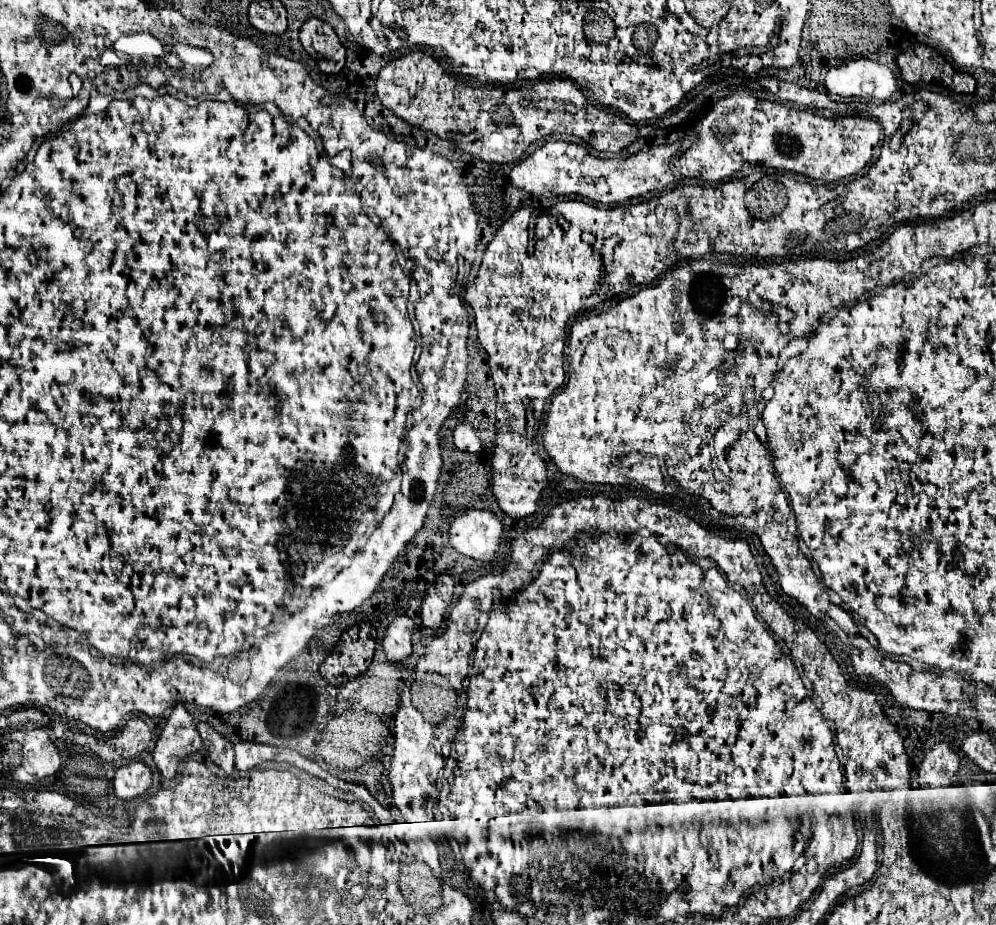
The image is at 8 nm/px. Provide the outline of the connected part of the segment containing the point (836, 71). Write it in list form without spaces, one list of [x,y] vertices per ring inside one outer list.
[[[855,58],[831,66],[825,74],[825,86],[831,94],[887,100],[897,90],[895,74],[869,58]]]

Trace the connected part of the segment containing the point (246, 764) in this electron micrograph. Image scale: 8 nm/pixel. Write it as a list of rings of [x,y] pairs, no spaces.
[[[237,742],[235,744],[235,766],[237,770],[247,770],[253,766],[261,766],[267,760],[273,760],[277,756],[277,748],[269,744],[259,742]]]

